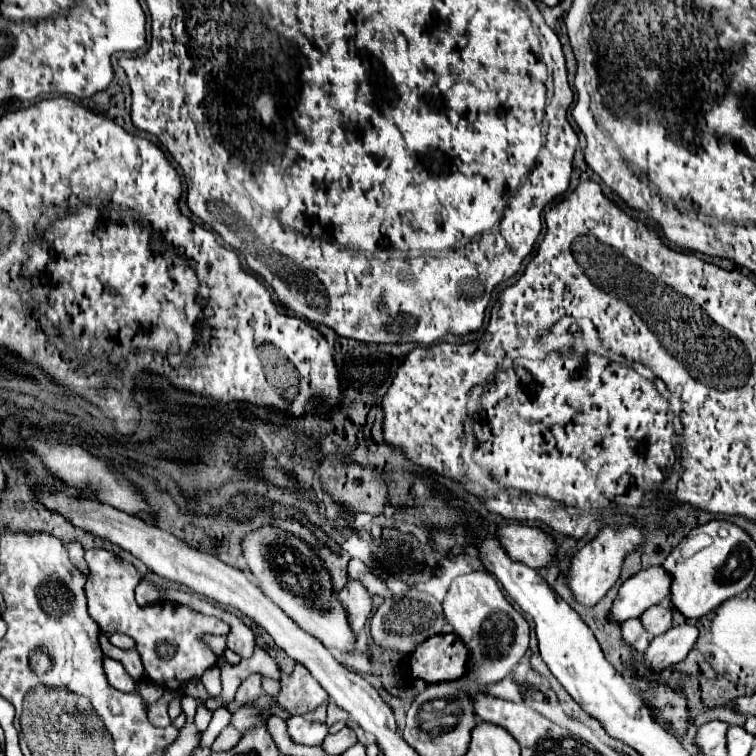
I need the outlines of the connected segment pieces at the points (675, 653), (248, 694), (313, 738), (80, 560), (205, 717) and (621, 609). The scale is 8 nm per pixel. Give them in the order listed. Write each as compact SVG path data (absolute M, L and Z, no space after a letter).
M680 624L672 626L668 632L656 636L648 650L646 650L646 660L654 670L662 670L670 664L676 664L688 656L692 646L698 640L698 628L694 624Z
M250 674L238 688L236 692L236 698L234 702L228 706L230 712L236 712L242 704L248 704L252 700L256 700L258 696L262 694L262 680L260 680L260 674Z
M292 716L288 722L288 732L292 740L300 744L322 744L324 738L328 736L328 724L326 722L308 722L302 716Z
M68 542L66 544L66 548L68 548L68 552L70 552L70 560L82 570L82 572L86 572L88 574L88 566L86 566L86 562L84 562L84 548L82 548L82 544L78 544L78 542Z
M198 704L198 708L196 708L196 716L194 716L194 724L196 724L196 728L198 728L200 732L204 732L204 730L208 728L210 720L212 720L212 712L210 712L204 704Z
M662 566L640 570L632 578L628 578L618 590L618 598L612 606L616 622L642 616L644 610L670 596L670 586L672 574L666 572Z

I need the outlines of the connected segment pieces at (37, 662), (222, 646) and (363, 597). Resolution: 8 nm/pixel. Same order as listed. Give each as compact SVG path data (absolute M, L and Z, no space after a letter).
M42 648L30 654L30 666L32 666L32 670L34 670L38 676L46 674L48 670L52 670L50 664L52 664L52 660L50 660L50 656L48 656Z
M204 636L204 640L206 640L206 644L212 648L212 652L218 654L218 656L222 656L224 650L228 648L228 646L226 646L226 636Z
M350 580L340 592L340 598L352 614L352 628L360 632L372 610L372 594L360 580Z

